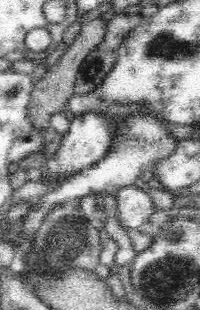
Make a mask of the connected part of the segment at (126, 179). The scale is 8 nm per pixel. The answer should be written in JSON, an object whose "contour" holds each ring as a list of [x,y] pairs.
{"contour":[[[141,111],[142,114],[130,116],[127,121],[129,136],[121,141],[104,159],[98,164],[94,164],[88,169],[76,172],[68,181],[62,182],[54,191],[41,197],[41,202],[34,211],[31,211],[23,221],[23,227],[27,235],[34,235],[42,225],[44,216],[48,215],[58,205],[64,201],[73,201],[87,195],[115,194],[119,189],[134,185],[139,178],[141,169],[151,166],[153,161],[162,161],[168,158],[174,150],[174,138],[169,136],[165,128],[154,117],[154,113]]]}

